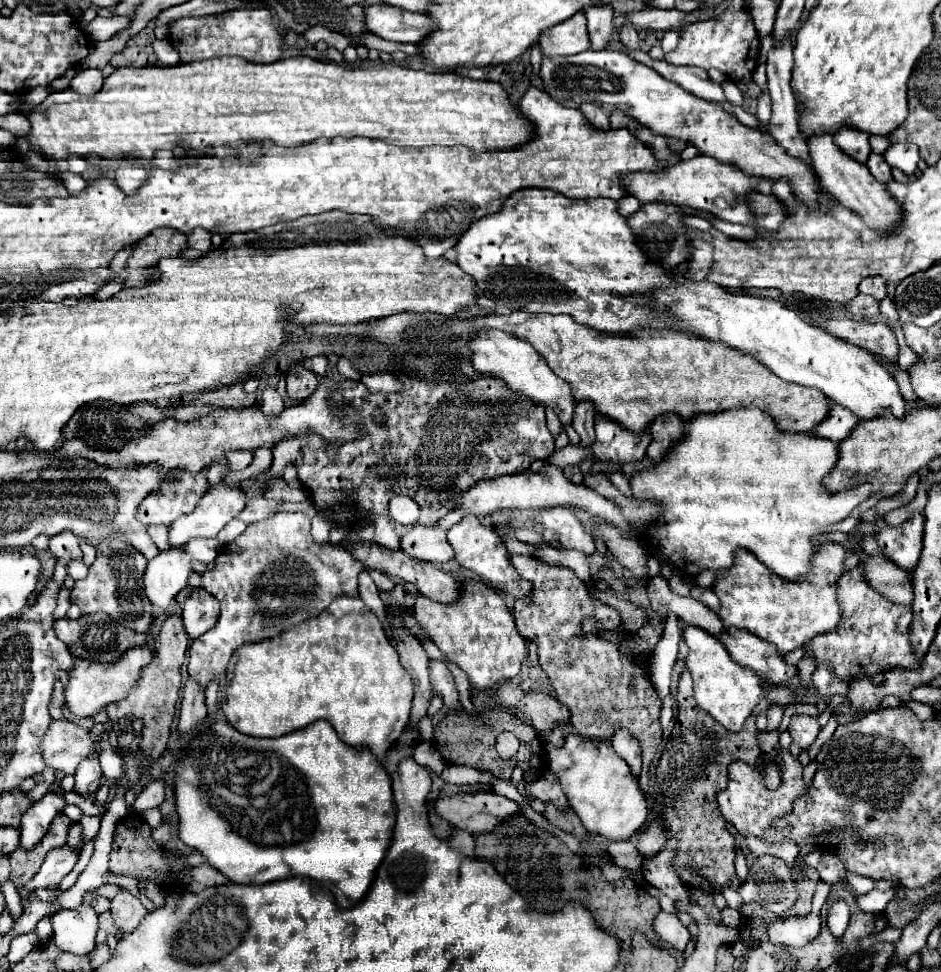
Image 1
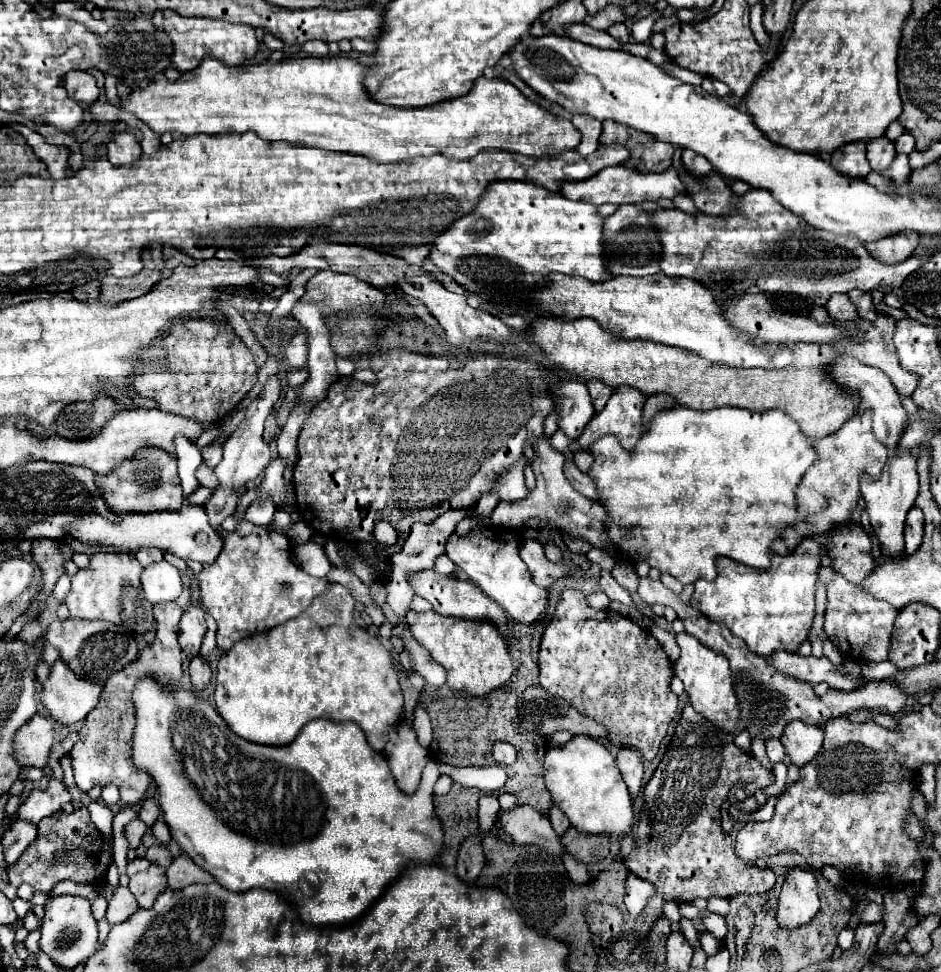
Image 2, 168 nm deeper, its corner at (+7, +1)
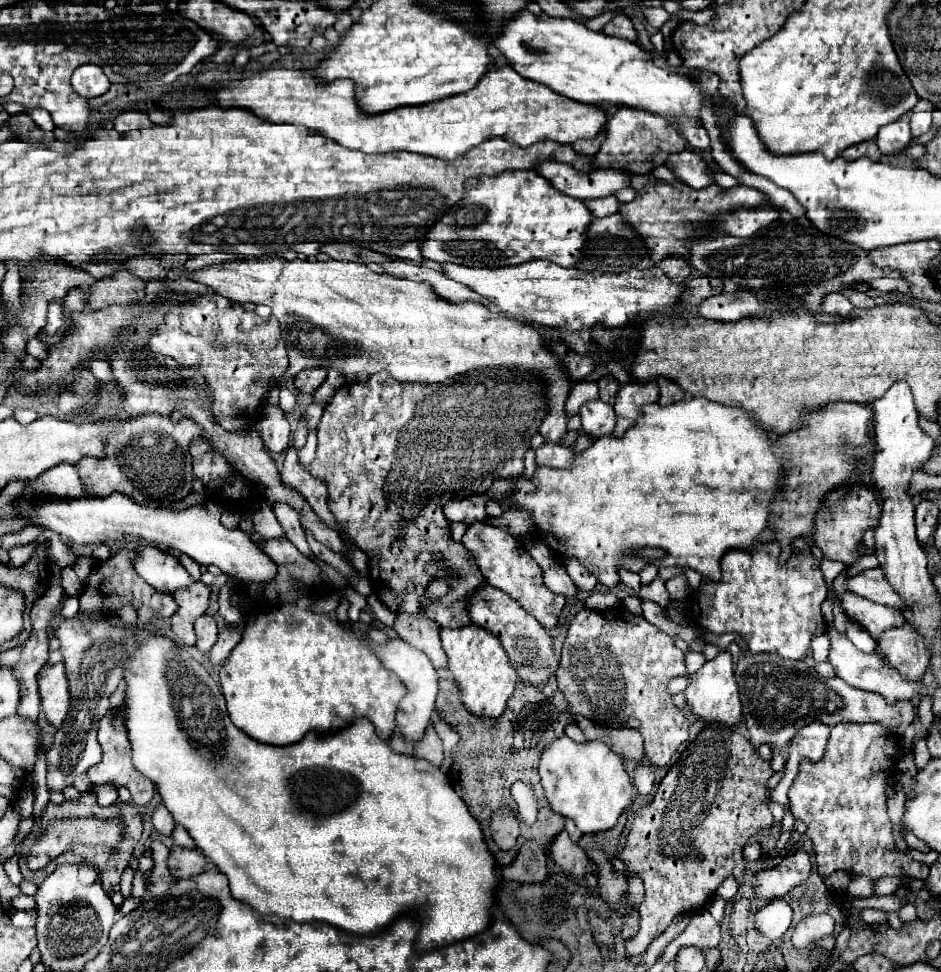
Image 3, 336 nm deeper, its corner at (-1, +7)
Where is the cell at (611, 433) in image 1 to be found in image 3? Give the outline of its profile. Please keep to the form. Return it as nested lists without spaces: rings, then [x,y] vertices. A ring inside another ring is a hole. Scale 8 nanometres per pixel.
[[[629,383],[621,385],[615,399],[615,413],[617,413],[617,427],[615,435],[623,435],[639,417],[641,405],[659,399],[659,385],[657,383]]]

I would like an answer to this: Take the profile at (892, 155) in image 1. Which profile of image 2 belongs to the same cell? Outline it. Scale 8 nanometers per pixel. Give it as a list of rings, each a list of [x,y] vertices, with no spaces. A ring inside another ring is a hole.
[[[903,133],[901,137],[897,137],[897,141],[895,141],[895,151],[897,153],[909,155],[909,153],[913,153],[913,149],[915,149],[915,139],[911,139],[911,135]]]

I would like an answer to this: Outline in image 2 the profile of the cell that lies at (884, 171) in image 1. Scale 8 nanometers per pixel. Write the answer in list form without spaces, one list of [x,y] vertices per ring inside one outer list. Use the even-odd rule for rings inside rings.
[[[879,137],[867,143],[867,159],[873,171],[885,171],[895,159],[895,147],[889,139]]]

